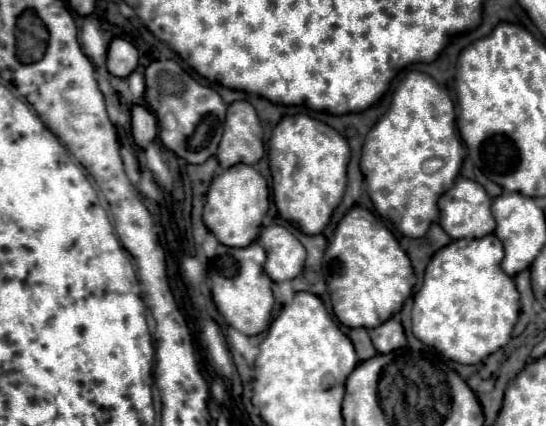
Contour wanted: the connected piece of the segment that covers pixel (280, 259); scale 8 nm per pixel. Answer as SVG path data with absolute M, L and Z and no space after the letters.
M283 225L263 227L259 243L263 245L267 255L263 269L275 283L295 279L301 273L305 247Z

